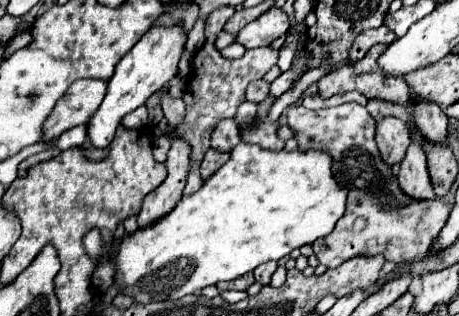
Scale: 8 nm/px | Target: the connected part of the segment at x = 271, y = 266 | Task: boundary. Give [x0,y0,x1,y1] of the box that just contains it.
[254,262,276,284]

